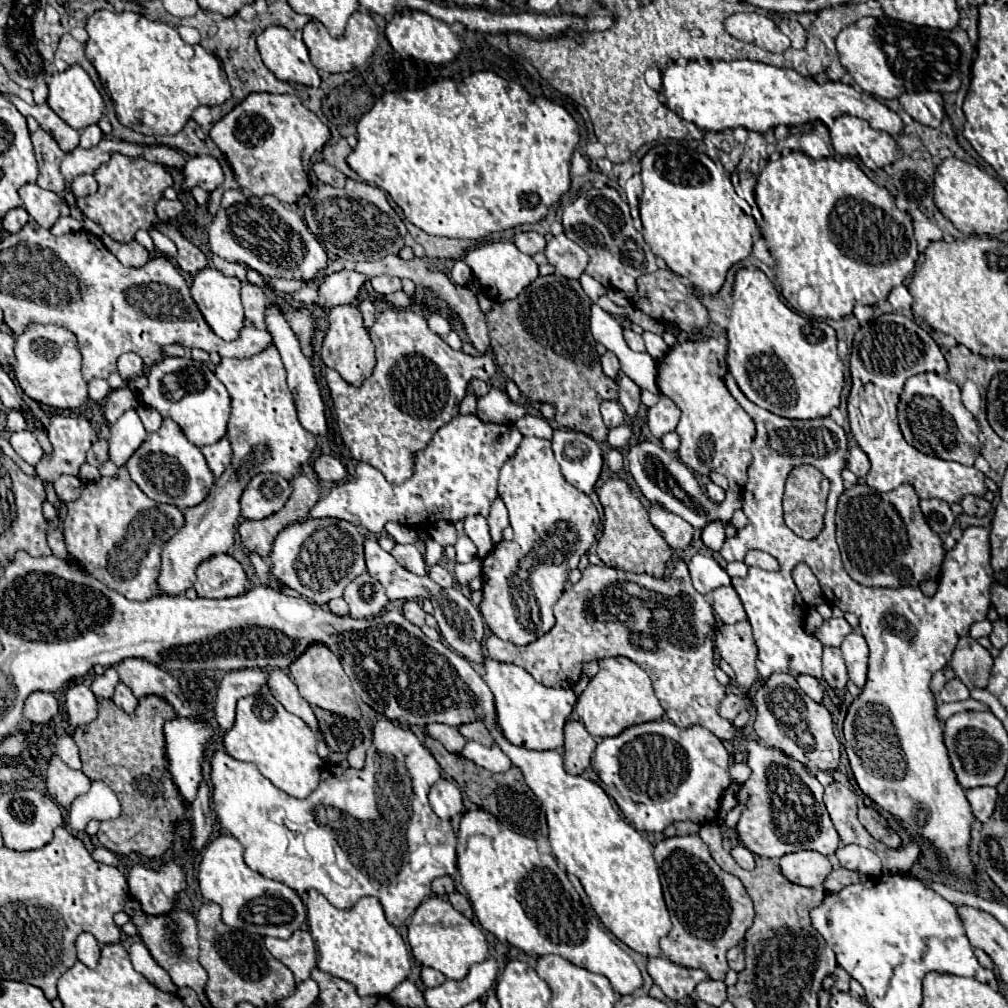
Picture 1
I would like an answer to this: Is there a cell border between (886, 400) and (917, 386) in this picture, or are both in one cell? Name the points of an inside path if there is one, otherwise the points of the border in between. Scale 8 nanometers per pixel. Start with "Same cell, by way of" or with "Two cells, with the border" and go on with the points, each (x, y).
Two cells, with the border (947, 376), (939, 376), (936, 372), (927, 372), (917, 374), (905, 382), (897, 406), (898, 423), (905, 440), (915, 447)

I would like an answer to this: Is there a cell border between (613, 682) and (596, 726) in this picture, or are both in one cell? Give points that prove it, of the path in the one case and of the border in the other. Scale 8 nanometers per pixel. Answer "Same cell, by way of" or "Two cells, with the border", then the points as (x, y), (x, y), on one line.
Same cell, by way of (609, 704)

